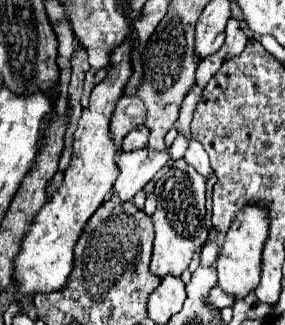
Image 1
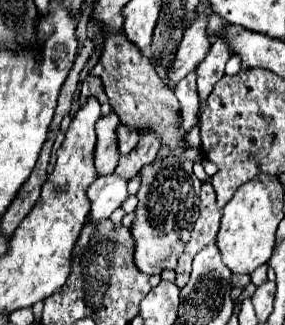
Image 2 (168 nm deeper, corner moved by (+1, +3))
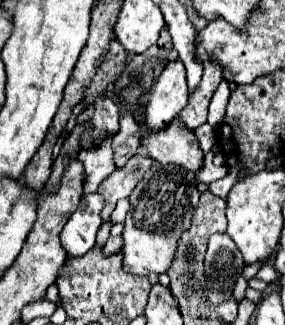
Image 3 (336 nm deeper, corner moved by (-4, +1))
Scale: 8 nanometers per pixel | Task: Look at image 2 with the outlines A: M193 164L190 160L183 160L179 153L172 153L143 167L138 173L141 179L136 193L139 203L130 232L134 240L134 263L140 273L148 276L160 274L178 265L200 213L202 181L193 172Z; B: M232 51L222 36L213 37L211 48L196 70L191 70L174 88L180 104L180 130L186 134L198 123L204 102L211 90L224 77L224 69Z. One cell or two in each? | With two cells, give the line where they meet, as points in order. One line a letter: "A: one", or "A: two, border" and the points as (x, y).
A: one
B: two, border (196, 70), (195, 82), (199, 100), (197, 112), (199, 114)

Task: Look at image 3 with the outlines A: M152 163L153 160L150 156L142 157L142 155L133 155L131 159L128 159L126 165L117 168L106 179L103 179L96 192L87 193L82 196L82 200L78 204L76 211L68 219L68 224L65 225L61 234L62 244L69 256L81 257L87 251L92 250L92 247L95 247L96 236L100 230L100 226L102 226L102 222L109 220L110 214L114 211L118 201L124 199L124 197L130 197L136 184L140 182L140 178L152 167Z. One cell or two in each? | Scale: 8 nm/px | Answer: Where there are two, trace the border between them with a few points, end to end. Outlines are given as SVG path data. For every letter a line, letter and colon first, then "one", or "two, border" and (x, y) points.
A: two, border (97, 191), (104, 196), (101, 214), (103, 221)

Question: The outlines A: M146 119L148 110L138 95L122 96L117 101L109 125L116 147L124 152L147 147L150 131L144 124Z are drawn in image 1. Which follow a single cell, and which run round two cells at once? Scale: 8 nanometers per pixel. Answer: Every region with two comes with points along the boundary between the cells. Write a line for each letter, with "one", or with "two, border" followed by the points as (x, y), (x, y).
A: two, border (143, 124), (141, 123), (134, 127), (121, 140), (121, 148)

